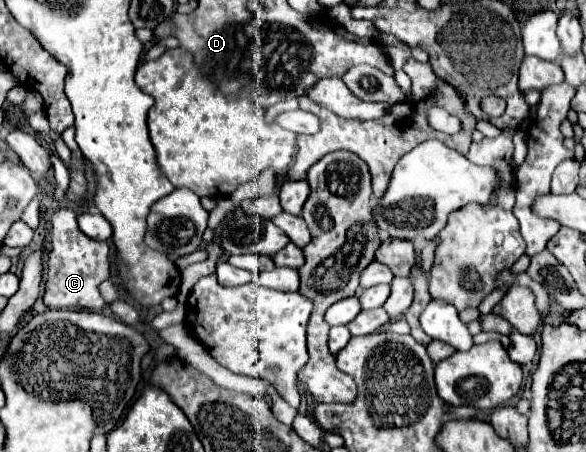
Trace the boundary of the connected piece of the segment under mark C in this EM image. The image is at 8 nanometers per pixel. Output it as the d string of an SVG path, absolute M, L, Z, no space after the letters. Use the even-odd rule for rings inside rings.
M58 208L52 214L50 228L50 254L48 254L48 278L44 304L52 310L94 310L100 312L106 302L100 294L100 284L110 280L110 246L84 236L76 224L76 214L70 208Z

